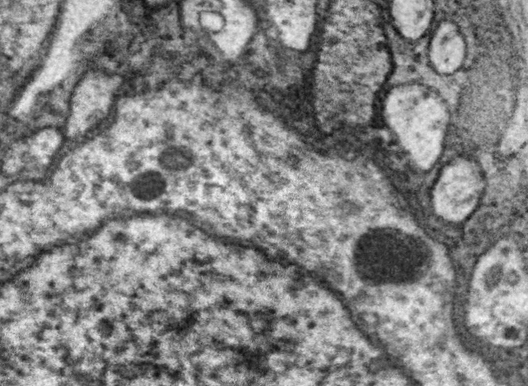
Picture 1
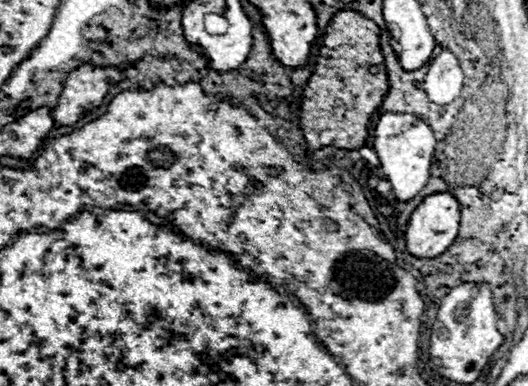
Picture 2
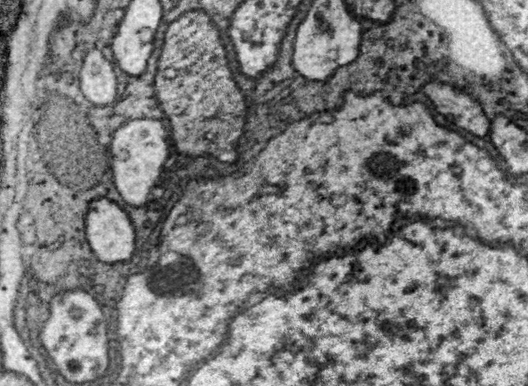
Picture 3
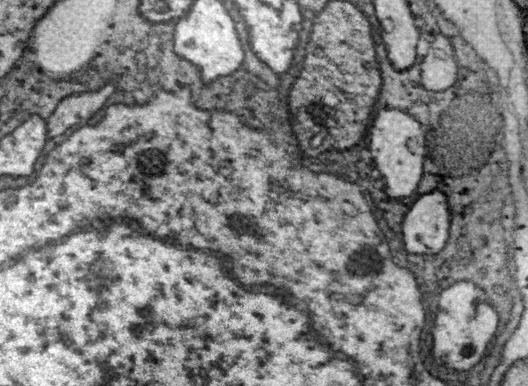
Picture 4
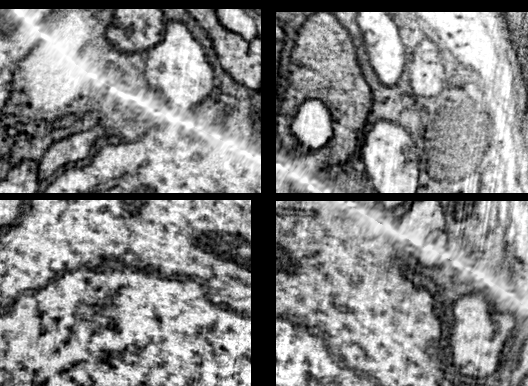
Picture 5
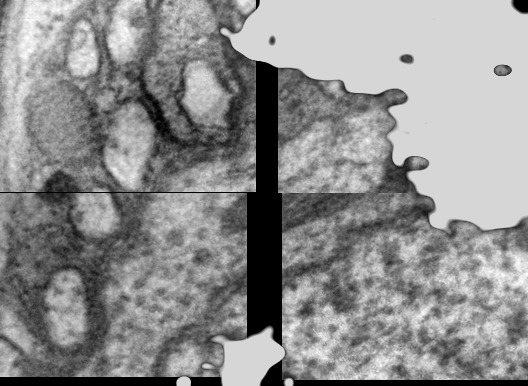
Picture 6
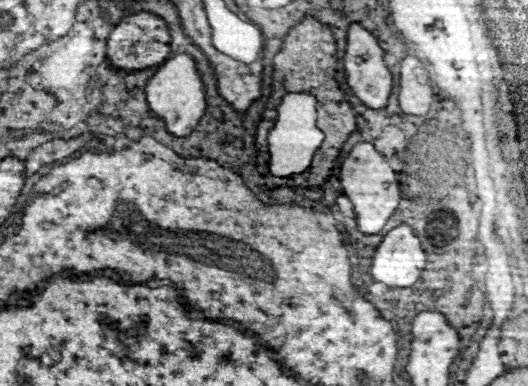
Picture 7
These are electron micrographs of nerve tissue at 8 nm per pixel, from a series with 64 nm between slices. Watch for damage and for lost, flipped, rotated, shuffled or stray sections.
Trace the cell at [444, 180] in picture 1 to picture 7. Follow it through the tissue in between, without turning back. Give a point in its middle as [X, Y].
[399, 261]

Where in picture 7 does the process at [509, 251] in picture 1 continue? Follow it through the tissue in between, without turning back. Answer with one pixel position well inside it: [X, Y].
[435, 344]

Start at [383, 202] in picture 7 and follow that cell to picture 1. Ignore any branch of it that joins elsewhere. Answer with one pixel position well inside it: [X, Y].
[418, 114]

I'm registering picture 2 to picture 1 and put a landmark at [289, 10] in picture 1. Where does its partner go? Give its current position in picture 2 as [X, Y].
[293, 20]

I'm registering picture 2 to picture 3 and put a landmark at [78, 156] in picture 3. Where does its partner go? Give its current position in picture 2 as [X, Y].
[461, 157]

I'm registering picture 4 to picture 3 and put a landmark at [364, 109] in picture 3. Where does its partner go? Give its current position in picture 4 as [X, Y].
[173, 102]

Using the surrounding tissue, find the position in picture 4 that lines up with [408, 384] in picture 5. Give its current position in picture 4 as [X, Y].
[383, 372]

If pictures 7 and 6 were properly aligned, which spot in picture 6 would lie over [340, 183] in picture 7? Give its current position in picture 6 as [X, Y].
[162, 145]

